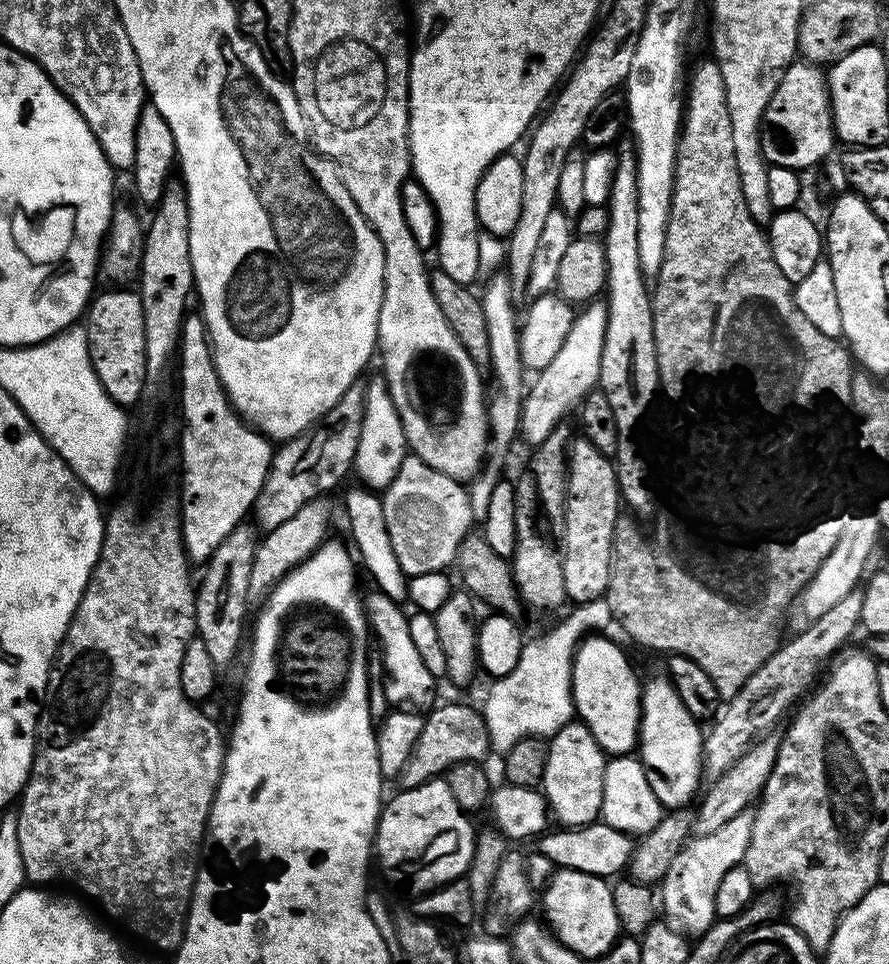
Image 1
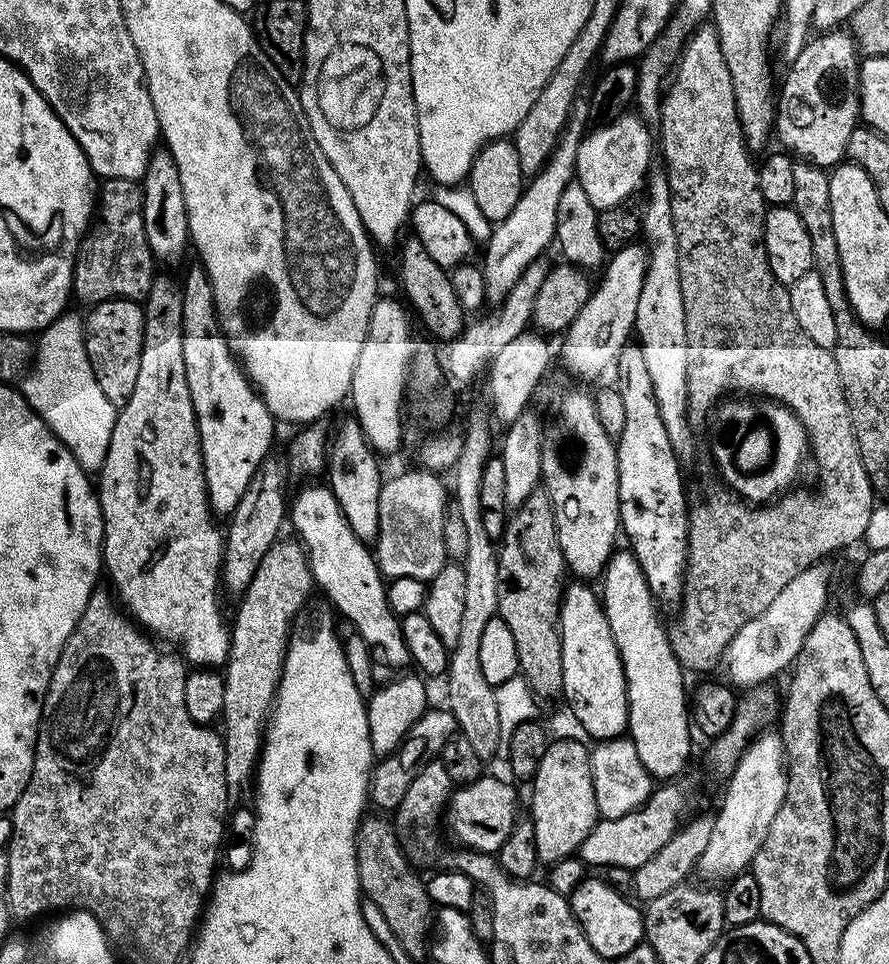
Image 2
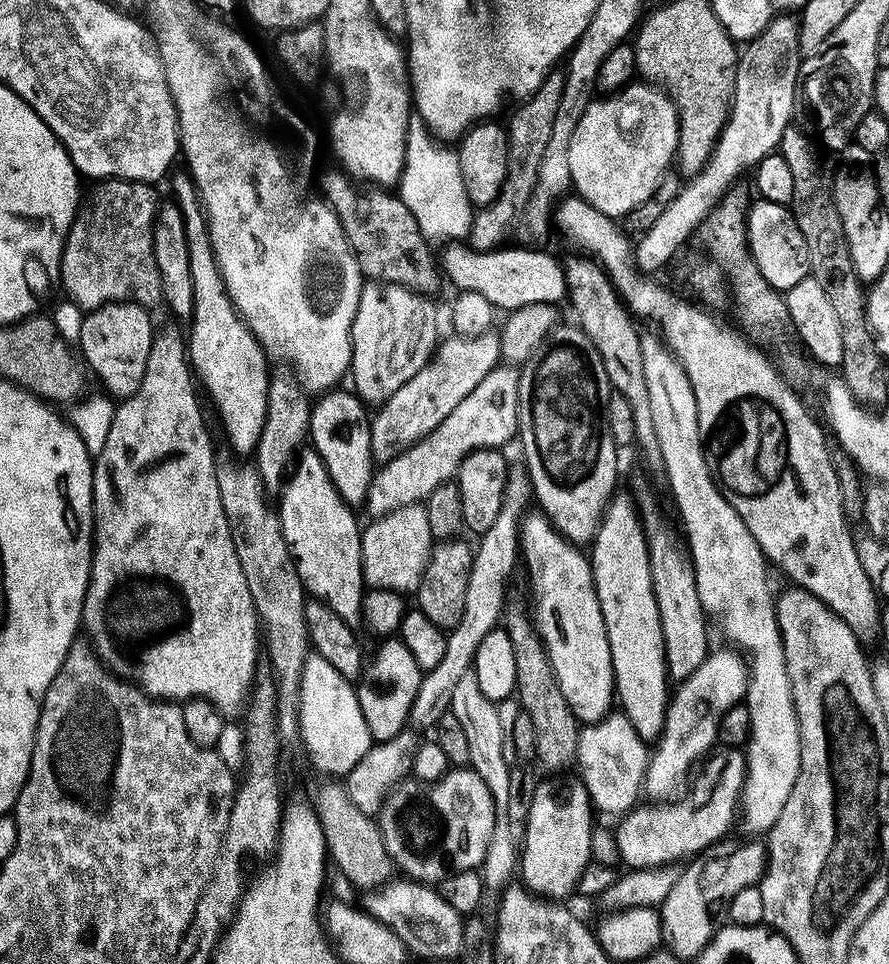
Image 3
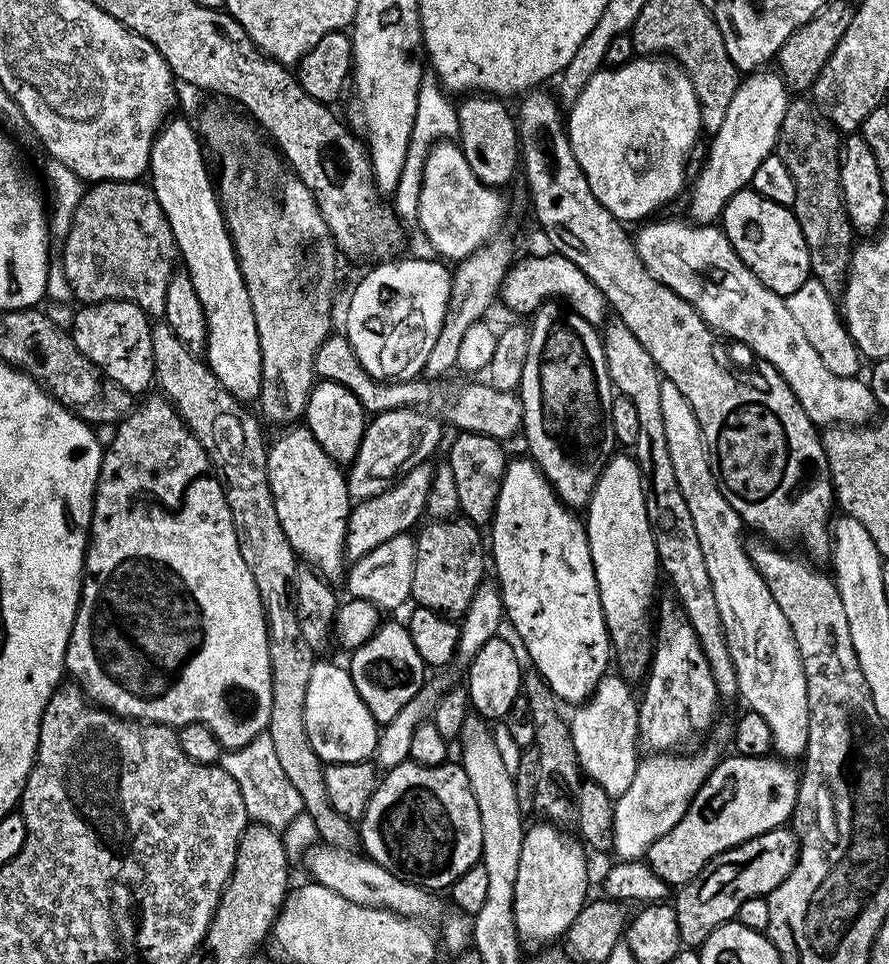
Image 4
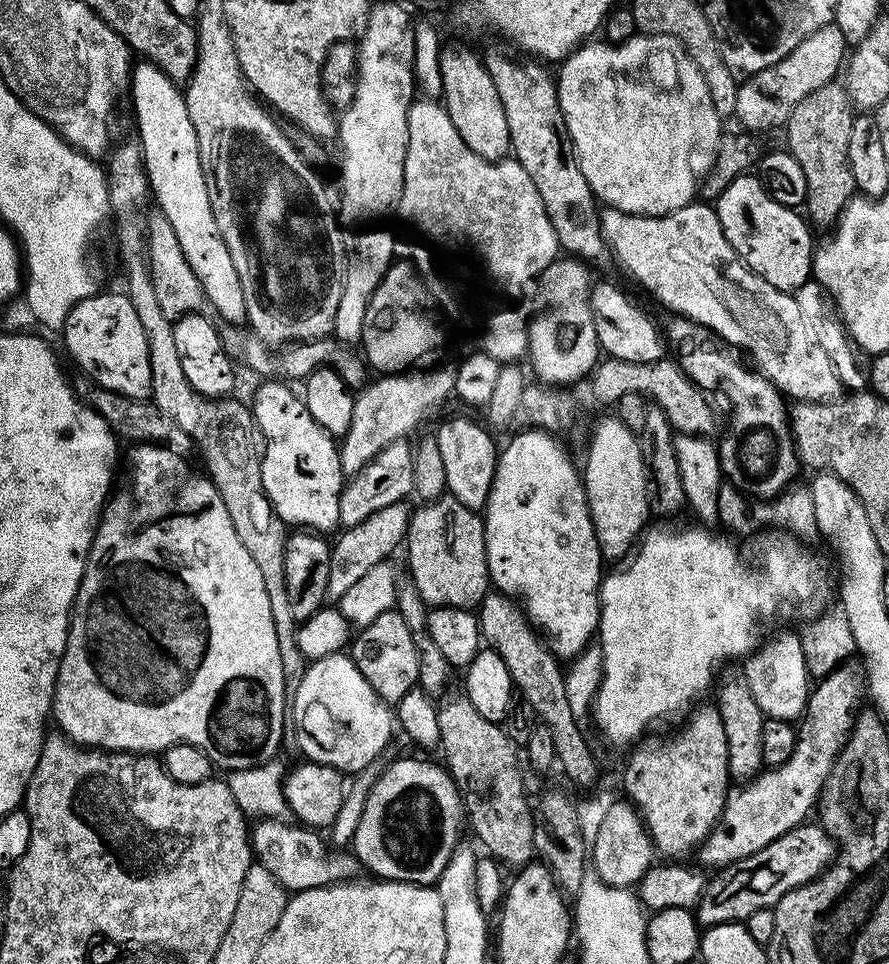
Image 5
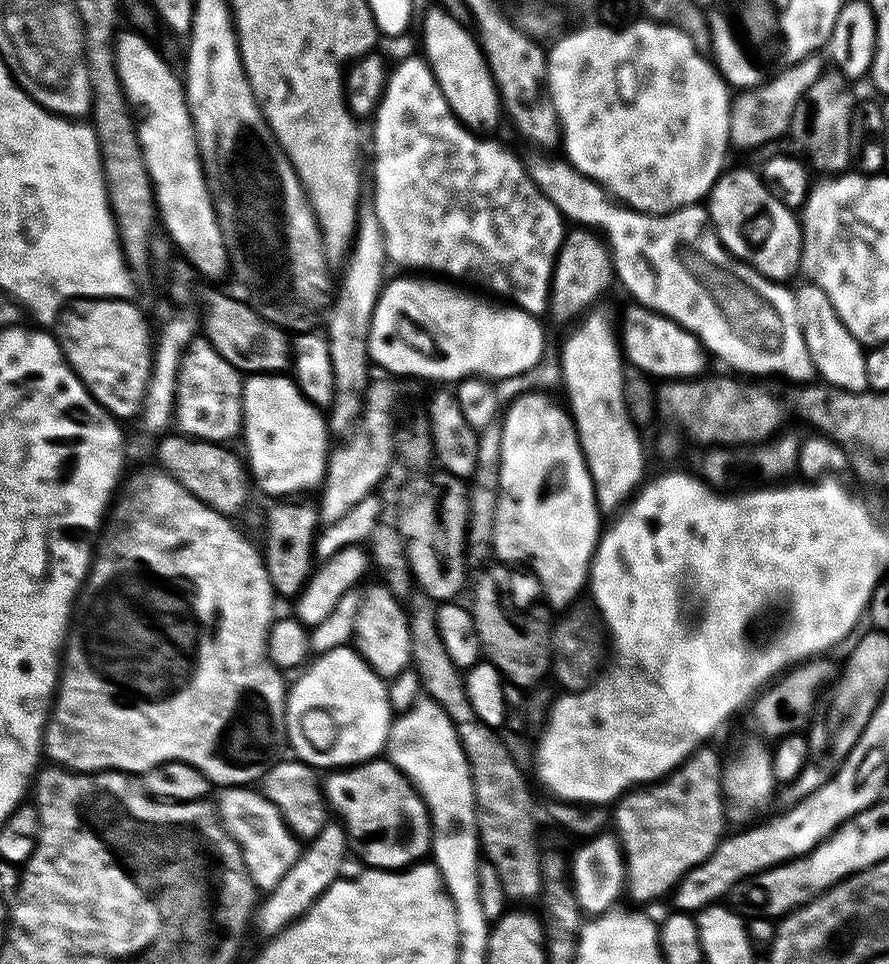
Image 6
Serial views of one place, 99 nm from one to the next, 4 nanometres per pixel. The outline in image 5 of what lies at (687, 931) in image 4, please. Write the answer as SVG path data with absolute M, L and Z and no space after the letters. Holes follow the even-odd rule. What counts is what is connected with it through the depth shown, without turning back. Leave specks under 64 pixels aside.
M802 823L797 828L792 828L786 834L779 836L774 842L770 842L768 846L762 846L762 850L758 850L741 860L735 860L733 864L728 864L726 867L719 869L713 875L716 877L705 883L704 891L700 894L700 900L696 903L694 909L696 922L705 929L709 929L716 924L744 922L756 910L762 910L763 908L775 909L776 903L786 894L790 894L790 890L816 879L828 867L833 856L834 841L820 827L819 823Z

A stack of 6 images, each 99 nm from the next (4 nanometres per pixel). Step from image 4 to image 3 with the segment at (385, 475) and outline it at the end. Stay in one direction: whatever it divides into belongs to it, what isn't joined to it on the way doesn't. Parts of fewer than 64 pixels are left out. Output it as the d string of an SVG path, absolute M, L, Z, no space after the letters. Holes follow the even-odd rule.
M495 331L483 332L481 336L465 338L453 335L432 353L432 359L403 384L388 400L379 405L380 412L371 417L372 458L387 462L407 451L420 440L431 435L452 410L491 370L501 363L500 338Z

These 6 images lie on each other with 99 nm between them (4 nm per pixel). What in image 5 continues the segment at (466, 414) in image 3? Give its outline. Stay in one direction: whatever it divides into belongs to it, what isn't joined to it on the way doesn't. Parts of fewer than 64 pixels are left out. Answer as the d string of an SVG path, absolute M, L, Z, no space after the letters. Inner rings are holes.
M405 501L391 503L382 510L375 511L370 517L355 526L343 529L339 540L333 541L330 558L330 577L327 582L328 600L339 601L342 594L350 590L358 579L370 570L371 566L383 563L398 546L405 541L408 523L411 520L411 509Z

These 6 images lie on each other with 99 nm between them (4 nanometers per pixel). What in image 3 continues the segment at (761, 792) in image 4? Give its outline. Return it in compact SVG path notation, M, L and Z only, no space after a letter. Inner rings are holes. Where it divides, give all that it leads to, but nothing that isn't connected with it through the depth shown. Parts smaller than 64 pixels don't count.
M725 747L713 751L699 765L698 771L691 777L690 787L675 802L648 806L652 808L633 808L621 819L624 821L614 828L620 864L629 869L663 868L679 865L679 860L688 862L707 853L711 844L718 843L731 830L735 820L737 823L745 771L745 753Z

